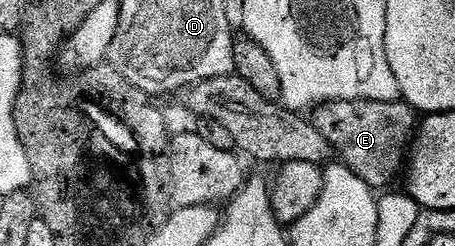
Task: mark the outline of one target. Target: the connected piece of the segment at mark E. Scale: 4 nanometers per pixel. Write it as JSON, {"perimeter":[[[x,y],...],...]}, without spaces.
{"perimeter":[[[398,100],[396,102],[327,102],[316,107],[317,115],[311,118],[318,132],[329,141],[333,147],[333,153],[339,159],[348,173],[359,176],[374,188],[389,188],[393,182],[393,177],[397,173],[402,173],[407,162],[407,151],[415,137],[415,131],[419,126],[419,114],[408,102]]]}

